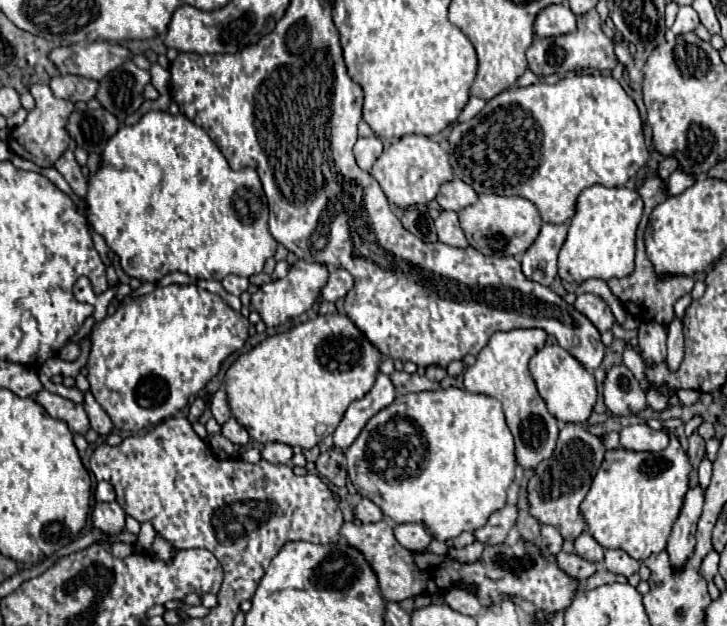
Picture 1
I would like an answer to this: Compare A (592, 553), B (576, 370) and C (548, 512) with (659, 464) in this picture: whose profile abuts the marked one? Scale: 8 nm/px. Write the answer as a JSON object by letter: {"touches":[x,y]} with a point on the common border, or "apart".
{"A":{"touches":[595,539]},"B":"apart","C":{"touches":[588,491]}}

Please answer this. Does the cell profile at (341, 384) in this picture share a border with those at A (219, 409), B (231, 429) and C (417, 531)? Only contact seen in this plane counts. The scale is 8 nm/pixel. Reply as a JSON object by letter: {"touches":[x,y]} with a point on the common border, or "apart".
{"A":{"touches":[228,401]},"B":{"touches":[243,426]},"C":"apart"}

